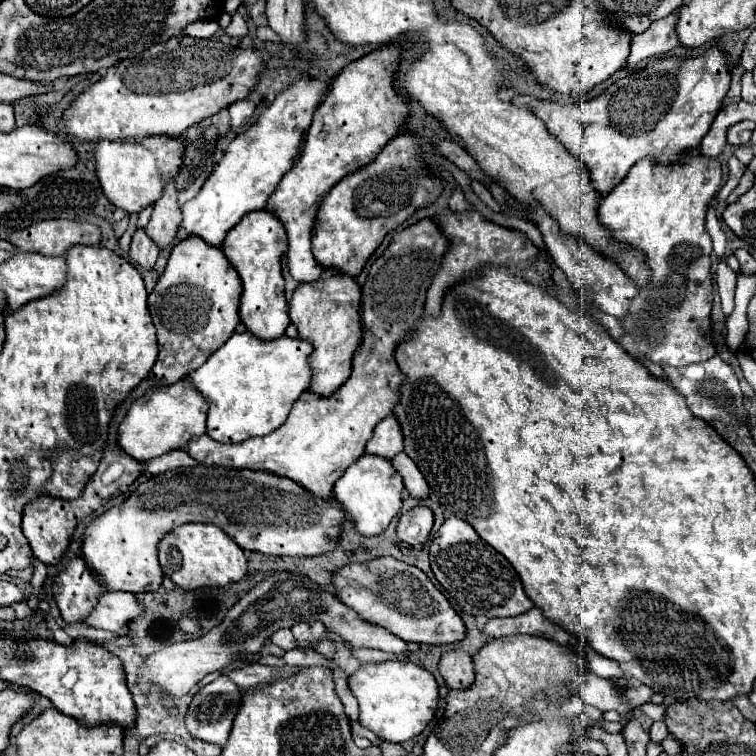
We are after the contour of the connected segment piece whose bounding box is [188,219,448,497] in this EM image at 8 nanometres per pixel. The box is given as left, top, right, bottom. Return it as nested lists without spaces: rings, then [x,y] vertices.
[[[422,219],[394,233],[388,249],[378,257],[362,287],[362,323],[372,335],[364,335],[360,351],[352,361],[350,379],[330,397],[304,391],[294,403],[288,421],[266,437],[254,437],[236,445],[222,445],[210,435],[188,443],[188,453],[202,465],[268,471],[290,477],[316,497],[330,497],[342,473],[364,455],[364,445],[374,427],[398,405],[402,371],[394,363],[394,347],[418,325],[424,315],[426,291],[448,251],[448,239],[432,219]]]

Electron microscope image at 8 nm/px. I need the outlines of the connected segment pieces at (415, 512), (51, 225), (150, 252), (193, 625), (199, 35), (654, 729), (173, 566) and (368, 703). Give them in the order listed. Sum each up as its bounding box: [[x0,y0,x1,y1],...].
[[396,505,434,545],[8,219,100,257],[130,229,160,269],[180,617,200,635],[184,21,218,39],[650,721,668,743],[158,523,246,591],[350,661,440,743]]

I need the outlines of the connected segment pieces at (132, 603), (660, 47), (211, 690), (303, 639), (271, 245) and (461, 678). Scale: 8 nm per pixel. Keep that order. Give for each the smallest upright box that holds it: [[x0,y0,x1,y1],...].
[[86,591,144,635],[626,13,678,69],[184,675,244,745],[292,623,326,649],[222,209,290,339],[440,653,474,689]]

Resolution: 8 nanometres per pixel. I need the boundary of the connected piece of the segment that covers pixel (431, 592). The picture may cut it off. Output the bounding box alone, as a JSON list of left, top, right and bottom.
[332,557,466,645]

